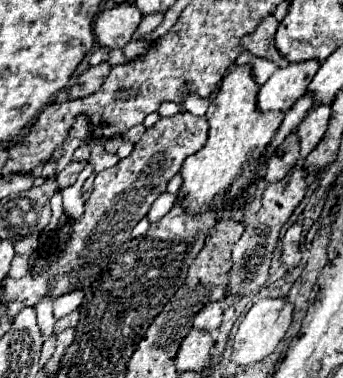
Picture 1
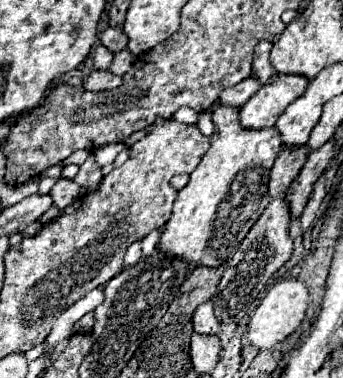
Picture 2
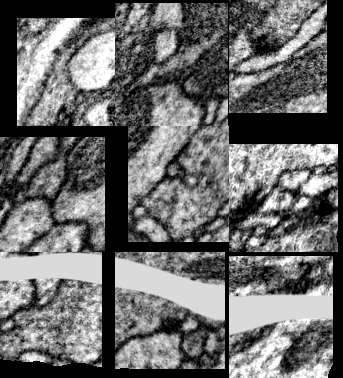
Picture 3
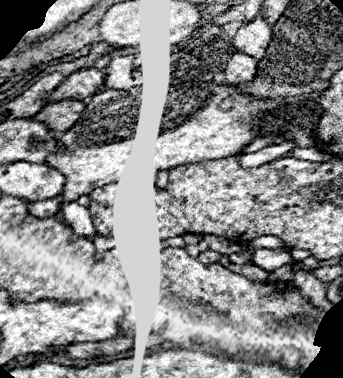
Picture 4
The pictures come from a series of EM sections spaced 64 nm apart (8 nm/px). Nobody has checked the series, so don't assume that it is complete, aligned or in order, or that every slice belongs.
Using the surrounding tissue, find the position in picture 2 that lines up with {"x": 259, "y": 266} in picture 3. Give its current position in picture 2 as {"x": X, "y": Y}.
{"x": 60, "y": 124}

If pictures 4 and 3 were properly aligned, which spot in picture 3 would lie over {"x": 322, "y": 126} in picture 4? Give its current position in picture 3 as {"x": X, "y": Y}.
{"x": 246, "y": 34}

